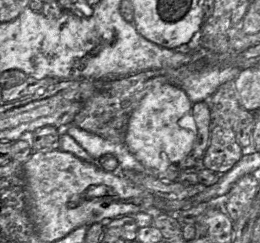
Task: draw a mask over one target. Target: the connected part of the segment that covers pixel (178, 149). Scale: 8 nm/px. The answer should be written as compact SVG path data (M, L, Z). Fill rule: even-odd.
M165 83L152 88L132 111L127 124L124 144L133 156L150 170L165 171L171 164L176 164L189 156L196 137L196 126L192 116L193 103L179 86Z

